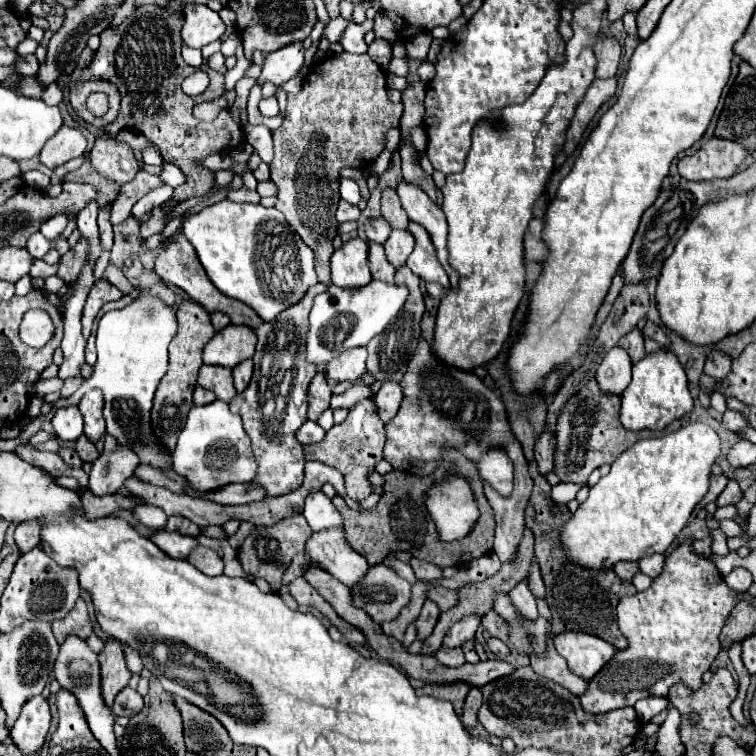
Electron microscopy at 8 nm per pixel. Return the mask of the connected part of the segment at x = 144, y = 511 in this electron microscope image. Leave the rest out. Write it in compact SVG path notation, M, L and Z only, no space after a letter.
M138 505L134 509L134 515L140 519L140 523L144 523L150 529L162 529L166 525L166 513L160 507L154 505Z

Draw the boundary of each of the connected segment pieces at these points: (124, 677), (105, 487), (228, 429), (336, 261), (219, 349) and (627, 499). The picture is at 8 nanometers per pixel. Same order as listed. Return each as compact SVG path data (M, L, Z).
M110 639L104 647L104 651L98 655L100 657L100 689L104 703L112 707L114 697L128 685L130 681L130 671L124 661L122 653L122 643Z
M116 445L112 453L100 453L96 461L92 461L88 489L94 489L96 495L116 493L122 489L124 481L134 475L140 465L138 455L124 445Z
M218 399L210 405L190 409L172 459L172 471L186 477L196 495L212 493L230 483L250 483L256 475L256 459L250 437L242 429L242 417L234 415L228 409L228 403Z
M356 237L344 243L332 255L332 283L336 287L354 289L372 281L368 269L368 245Z
M228 325L218 331L204 347L204 363L234 367L244 359L252 359L256 347L256 331L246 325Z
M690 423L674 433L658 439L640 439L634 447L624 451L612 471L590 487L590 495L580 503L578 511L562 527L562 545L568 553L568 561L584 569L614 569L620 561L638 563L642 557L664 553L676 535L684 529L692 509L706 495L710 485L710 467L720 453L720 437L704 423Z

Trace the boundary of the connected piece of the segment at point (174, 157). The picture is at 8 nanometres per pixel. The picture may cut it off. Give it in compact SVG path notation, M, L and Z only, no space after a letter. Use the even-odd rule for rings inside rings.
M142 5L126 17L118 27L106 29L100 33L100 47L94 53L94 59L88 67L84 69L74 69L70 79L106 79L112 81L122 95L122 109L116 117L122 129L134 127L142 135L146 135L150 141L154 141L164 157L166 163L178 165L184 175L186 183L174 189L172 199L192 199L192 197L204 197L212 183L214 183L214 173L198 167L196 159L204 159L212 153L226 151L232 147L238 147L244 143L244 133L240 123L236 123L230 115L230 111L222 111L216 121L202 123L192 117L192 107L196 103L204 101L214 101L224 93L224 75L218 71L212 71L206 63L200 67L190 67L184 63L180 55L182 39L180 39L180 29L182 29L184 17L182 13L168 15L162 7L158 5ZM196 71L206 71L210 75L210 85L208 91L190 97L182 91L182 81L196 73Z

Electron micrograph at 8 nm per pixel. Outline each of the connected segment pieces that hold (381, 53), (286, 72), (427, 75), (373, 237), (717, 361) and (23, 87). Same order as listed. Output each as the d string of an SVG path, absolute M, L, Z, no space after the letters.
M374 39L374 43L370 45L370 51L368 55L378 55L378 57L390 57L392 55L392 49L390 49L390 43L386 39Z
M302 43L286 45L284 49L266 55L266 63L257 82L264 85L266 81L270 81L276 87L280 87L282 83L298 75L302 63L304 63L304 45Z
M425 59L421 62L417 73L422 81L429 83L434 78L436 73L434 64L431 63L428 59Z
M380 217L380 219L366 219L364 221L364 229L370 241L378 241L380 245L384 245L384 241L388 239L390 233L390 225Z
M714 349L705 362L703 372L716 379L724 379L730 372L732 358Z
M24 77L24 81L20 81L20 93L28 97L42 97L44 89L38 85L36 77Z

